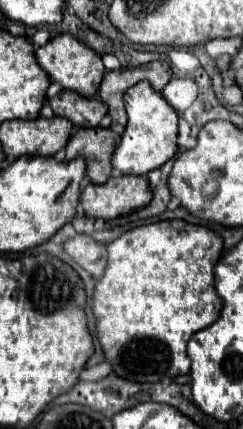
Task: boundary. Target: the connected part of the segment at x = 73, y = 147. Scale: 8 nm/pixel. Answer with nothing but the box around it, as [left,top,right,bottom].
[65,129,117,183]

